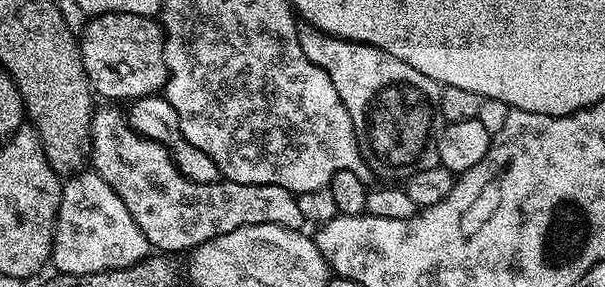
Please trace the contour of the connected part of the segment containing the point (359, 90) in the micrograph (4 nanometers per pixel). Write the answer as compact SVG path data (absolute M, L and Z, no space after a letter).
M302 24L297 30L297 38L303 47L303 55L307 55L307 59L311 59L311 63L315 63L325 71L331 83L335 83L335 91L339 91L339 99L343 99L343 107L347 107L347 115L351 115L361 157L374 178L381 177L377 179L385 183L404 183L419 171L427 171L439 164L439 151L431 140L434 136L433 113L435 117L438 82L415 71L415 67L403 63L403 59L395 59L395 55L387 55L387 51L358 41L344 41L332 37L313 25Z

